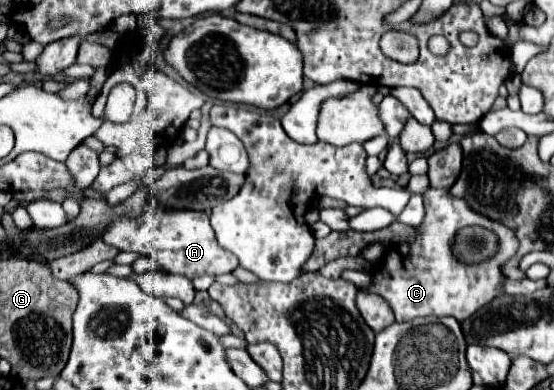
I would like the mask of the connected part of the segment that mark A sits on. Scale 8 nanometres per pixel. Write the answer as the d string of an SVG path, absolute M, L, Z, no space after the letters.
M155 201L149 205L149 209L137 217L137 219L117 219L107 229L105 243L117 247L119 251L135 251L145 257L151 257L155 263L159 263L161 269L177 275L185 275L189 279L197 275L221 275L231 273L239 263L231 253L225 253L217 241L215 233L209 225L209 217L205 213L193 213L193 211L165 211L155 205Z

